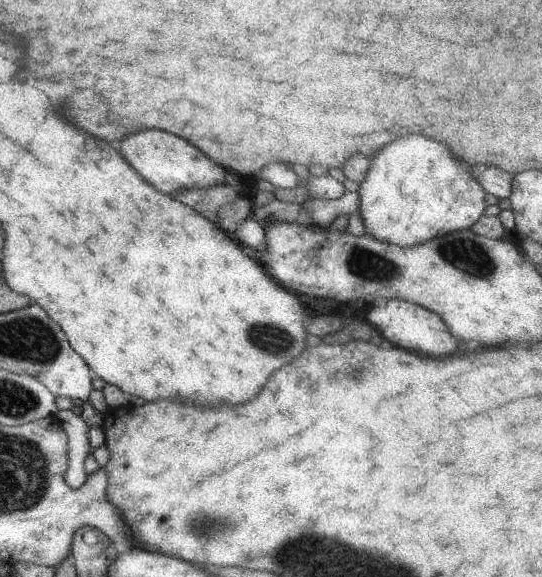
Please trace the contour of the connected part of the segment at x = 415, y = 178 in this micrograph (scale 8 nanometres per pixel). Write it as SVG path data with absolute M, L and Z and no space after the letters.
M405 135L405 137L395 139L393 143L385 145L385 147L375 155L375 159L373 159L373 163L371 163L369 171L367 171L367 175L365 175L365 179L363 179L363 183L359 184L358 194L360 197L358 213L363 219L366 233L371 235L371 237L375 237L375 239L379 239L379 241L383 241L383 243L390 243L391 245L397 245L397 247L415 247L415 245L425 243L425 241L431 241L431 239L435 239L435 237L439 237L439 235L447 235L447 233L453 233L453 231L470 229L485 213L485 209L487 209L488 206L485 200L487 195L485 191L483 191L479 180L476 178L476 171L471 173L469 167L467 167L463 161L455 159L453 153L449 151L449 147L445 147L443 143L437 143L437 141L427 139L427 137L421 137L421 135Z

